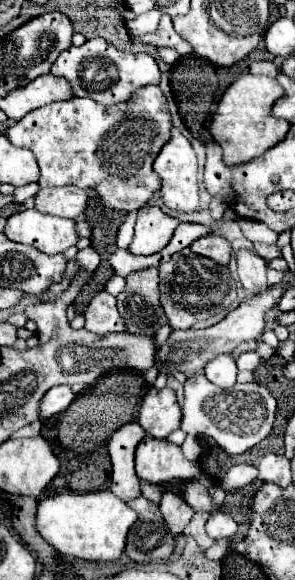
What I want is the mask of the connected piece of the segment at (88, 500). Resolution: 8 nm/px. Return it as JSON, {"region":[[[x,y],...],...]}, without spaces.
{"region":[[[100,490],[86,494],[56,494],[40,500],[36,528],[42,538],[64,556],[112,562],[124,554],[128,530],[136,520],[136,512],[124,500],[118,500],[110,490]]]}

